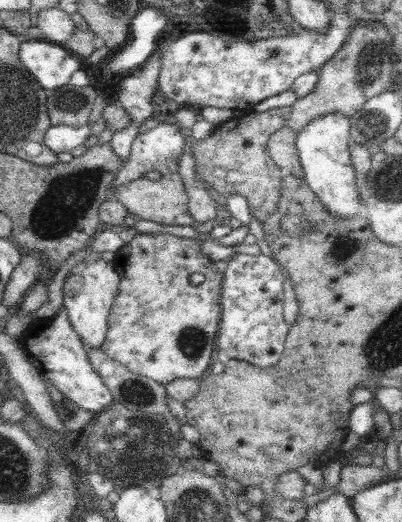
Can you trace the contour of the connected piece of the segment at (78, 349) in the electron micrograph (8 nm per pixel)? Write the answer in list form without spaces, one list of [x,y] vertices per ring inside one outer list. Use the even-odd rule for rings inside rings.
[[[64,305],[55,315],[46,320],[33,319],[18,337],[18,343],[32,365],[32,369],[38,370],[39,377],[45,382],[45,386],[51,384],[78,408],[85,408],[96,414],[113,403],[110,390],[102,382],[100,375],[92,369],[87,349],[68,320]]]

